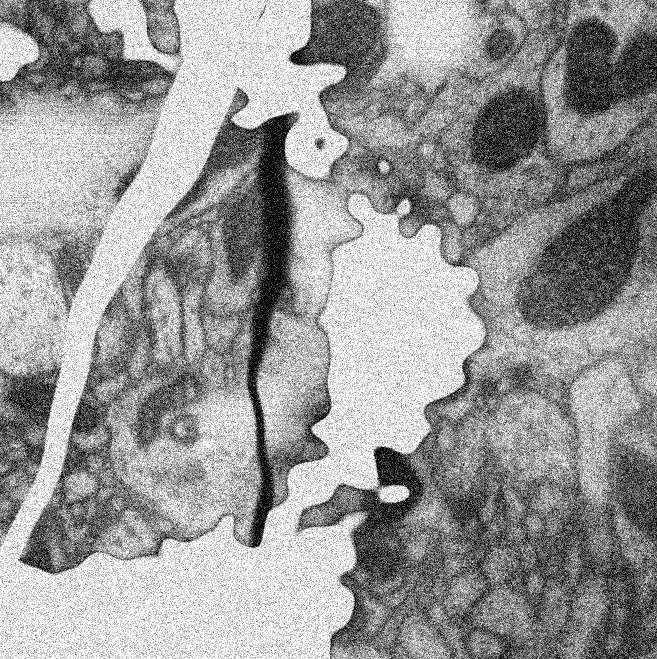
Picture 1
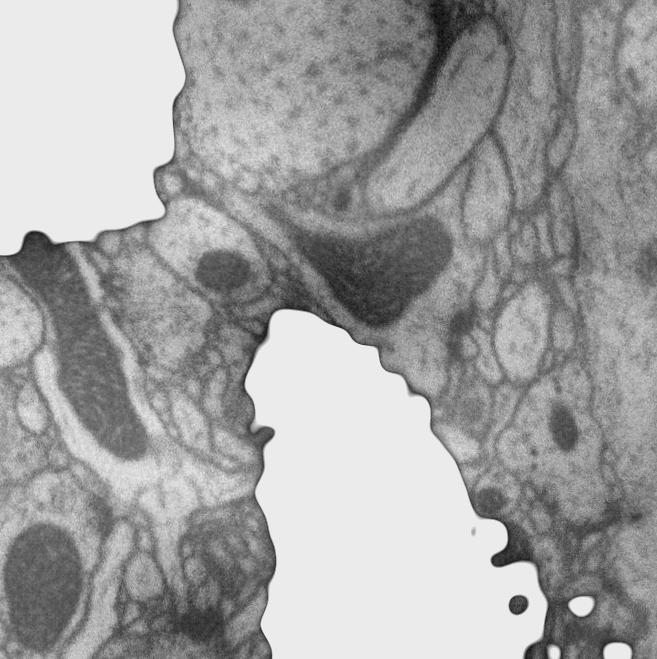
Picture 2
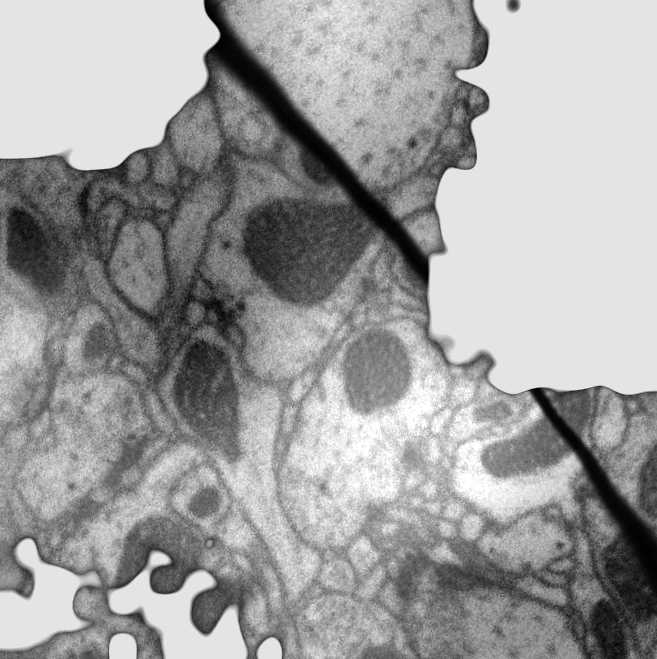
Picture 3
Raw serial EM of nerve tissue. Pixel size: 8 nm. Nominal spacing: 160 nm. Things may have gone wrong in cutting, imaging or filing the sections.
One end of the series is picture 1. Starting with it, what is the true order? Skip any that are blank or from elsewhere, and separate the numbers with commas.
1, 3, 2

